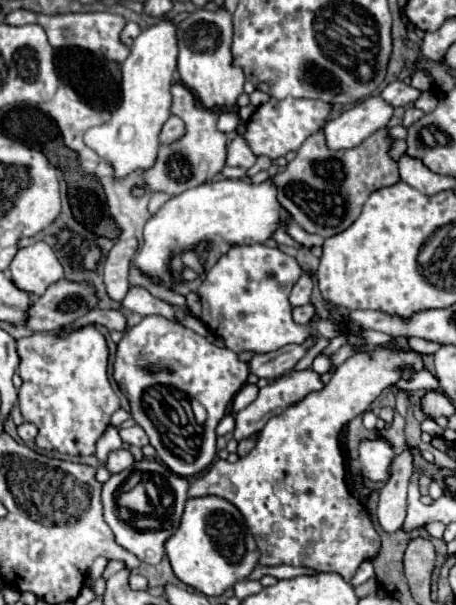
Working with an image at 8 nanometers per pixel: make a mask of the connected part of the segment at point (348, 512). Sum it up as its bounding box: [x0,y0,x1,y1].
[189,347,423,581]

